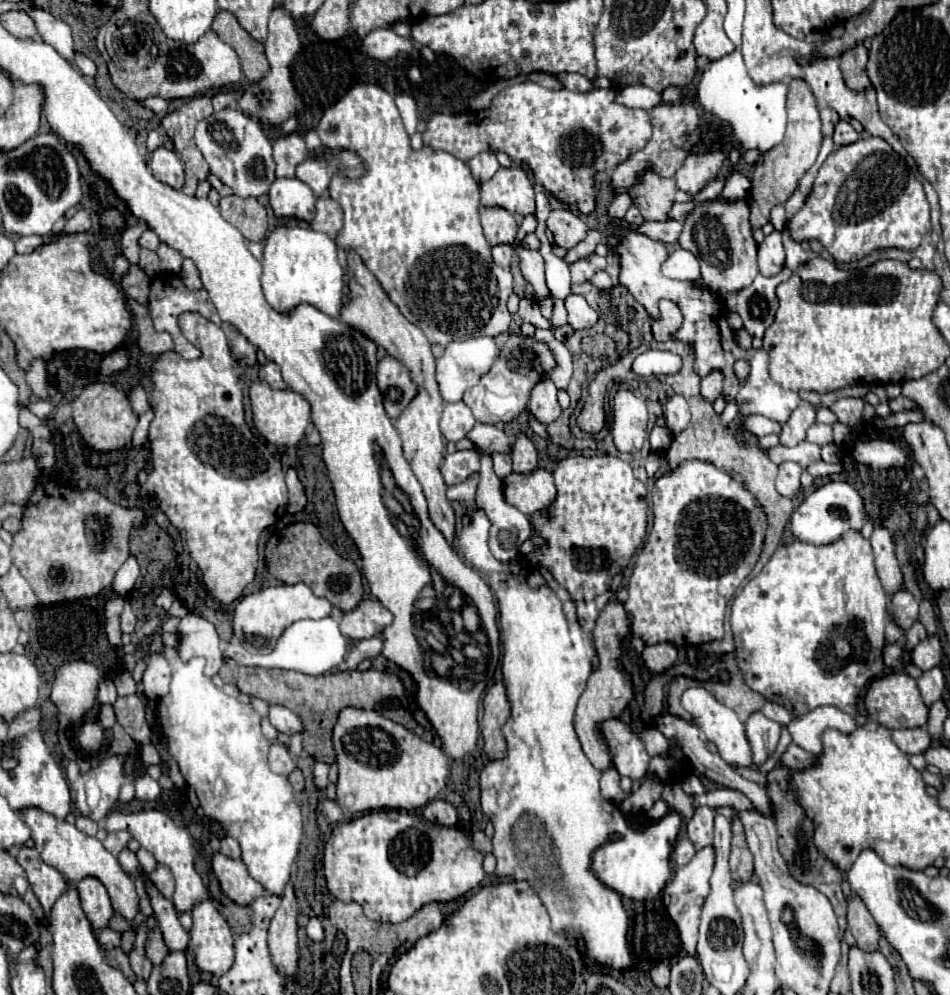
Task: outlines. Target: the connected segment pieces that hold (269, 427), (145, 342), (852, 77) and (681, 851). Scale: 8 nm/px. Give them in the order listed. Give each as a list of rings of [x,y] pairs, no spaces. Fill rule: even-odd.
[[[256,381],[250,386],[250,402],[252,402],[254,426],[268,442],[278,444],[278,446],[296,446],[302,440],[312,416],[310,404],[304,396],[300,396],[292,388],[274,390],[266,386],[266,382]]]
[[[128,298],[128,306],[134,314],[134,322],[136,322],[136,330],[138,330],[138,346],[142,352],[158,356],[162,352],[174,350],[174,340],[170,338],[170,334],[160,334],[154,330],[150,310],[146,306],[142,306],[140,302],[136,302],[132,298]]]
[[[864,44],[846,50],[840,56],[840,66],[842,66],[842,76],[846,78],[846,86],[850,86],[852,90],[868,90],[872,88],[870,78],[866,74],[866,62],[868,62],[868,50],[864,48]]]
[[[682,838],[682,840],[678,840],[676,846],[674,846],[672,862],[674,862],[676,866],[684,866],[684,864],[690,862],[690,858],[692,858],[694,854],[696,854],[696,850],[694,850],[692,842],[690,842],[688,838]]]

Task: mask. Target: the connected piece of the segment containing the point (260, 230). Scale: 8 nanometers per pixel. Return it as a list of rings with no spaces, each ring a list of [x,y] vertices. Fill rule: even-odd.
[[[226,196],[220,200],[220,214],[234,224],[246,240],[262,242],[266,238],[266,208],[256,198],[242,200],[238,196]]]

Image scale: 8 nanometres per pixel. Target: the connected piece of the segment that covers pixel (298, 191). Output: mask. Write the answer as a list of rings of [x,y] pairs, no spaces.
[[[276,178],[268,192],[270,206],[276,218],[298,218],[304,222],[314,220],[314,194],[298,178]]]

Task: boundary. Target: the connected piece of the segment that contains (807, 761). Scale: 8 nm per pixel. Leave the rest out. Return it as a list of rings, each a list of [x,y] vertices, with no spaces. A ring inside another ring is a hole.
[[[790,744],[786,748],[786,752],[780,756],[780,764],[782,766],[790,766],[792,770],[804,770],[812,764],[814,756],[806,750],[802,750],[798,744]]]

